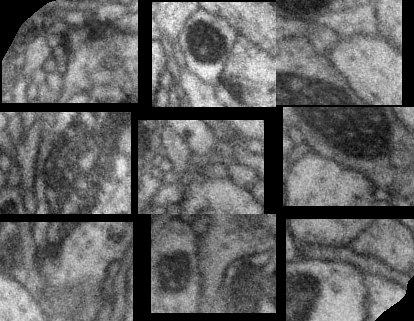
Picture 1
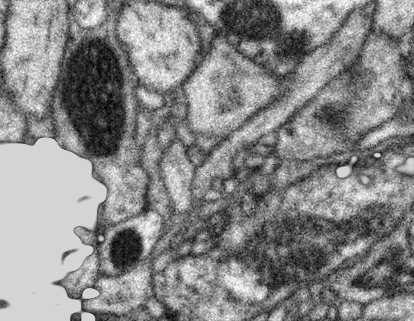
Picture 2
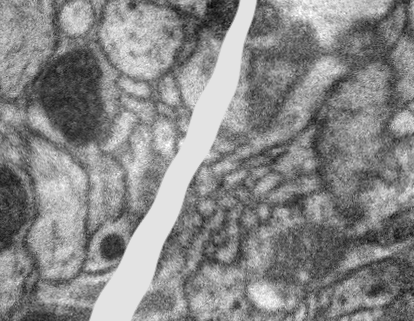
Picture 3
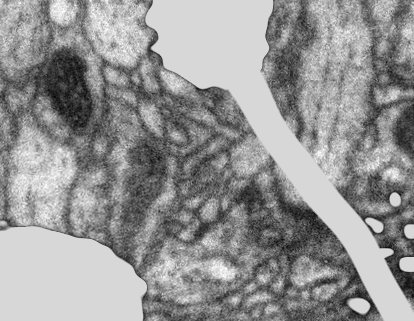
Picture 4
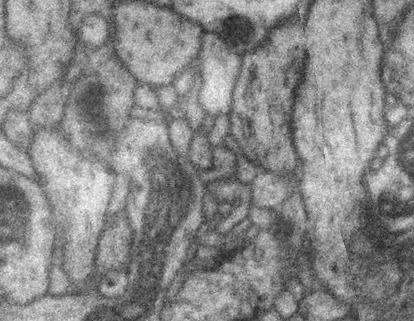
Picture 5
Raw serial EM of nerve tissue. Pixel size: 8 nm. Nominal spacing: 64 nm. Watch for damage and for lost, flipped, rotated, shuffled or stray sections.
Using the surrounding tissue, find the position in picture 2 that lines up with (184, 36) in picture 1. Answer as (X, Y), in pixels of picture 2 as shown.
(132, 267)

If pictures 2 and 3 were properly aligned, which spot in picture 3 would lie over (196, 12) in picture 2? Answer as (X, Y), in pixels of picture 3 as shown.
(182, 9)

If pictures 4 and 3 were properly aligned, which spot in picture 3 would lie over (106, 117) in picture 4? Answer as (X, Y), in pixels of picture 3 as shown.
(113, 121)

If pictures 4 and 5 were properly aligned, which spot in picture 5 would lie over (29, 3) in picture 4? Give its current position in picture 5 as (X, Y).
(56, 25)

